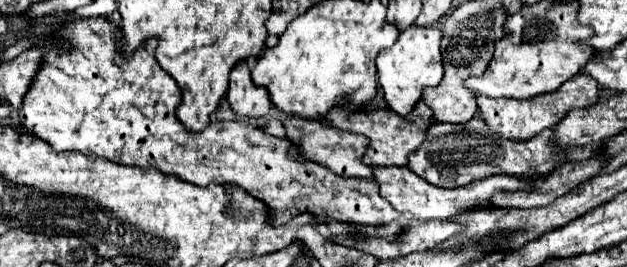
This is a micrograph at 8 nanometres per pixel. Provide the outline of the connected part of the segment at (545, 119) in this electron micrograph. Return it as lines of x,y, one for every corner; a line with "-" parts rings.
579,73
571,77
559,91
553,91
551,95
539,95
535,99
491,99
491,97
477,97
477,107
481,113
481,119
487,123
491,133
505,137
505,139
529,139
531,135
537,135
543,129
553,127
559,123
559,119
575,109
575,107
587,107
597,103
599,99
599,85
595,79
591,79
585,73

